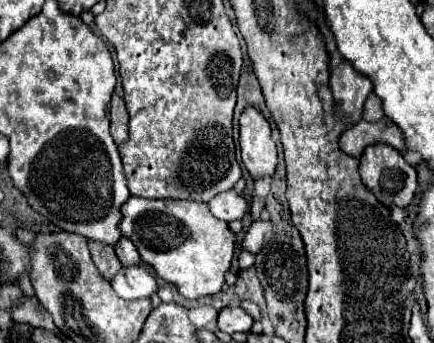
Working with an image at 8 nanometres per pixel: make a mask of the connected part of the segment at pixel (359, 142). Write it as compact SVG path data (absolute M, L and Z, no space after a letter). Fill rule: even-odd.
M384 117L378 123L360 121L358 125L346 129L340 135L340 149L346 155L354 155L354 157L360 157L364 153L364 149L368 145L374 145L374 143L386 143L386 145L398 149L400 153L406 151L404 145L402 145L400 129L388 117Z

